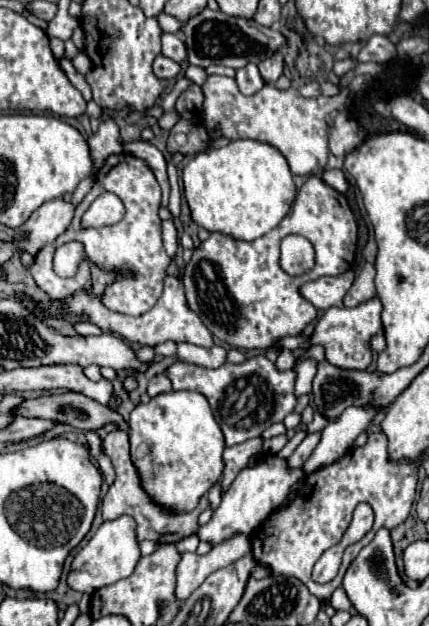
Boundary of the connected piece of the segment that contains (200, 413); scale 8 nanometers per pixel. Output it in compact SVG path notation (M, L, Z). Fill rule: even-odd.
M160 393L148 403L136 405L136 409L130 413L128 425L132 461L152 501L160 501L160 505L166 509L176 509L182 513L194 509L198 499L220 481L224 469L224 435L220 433L220 425L216 423L202 393Z

